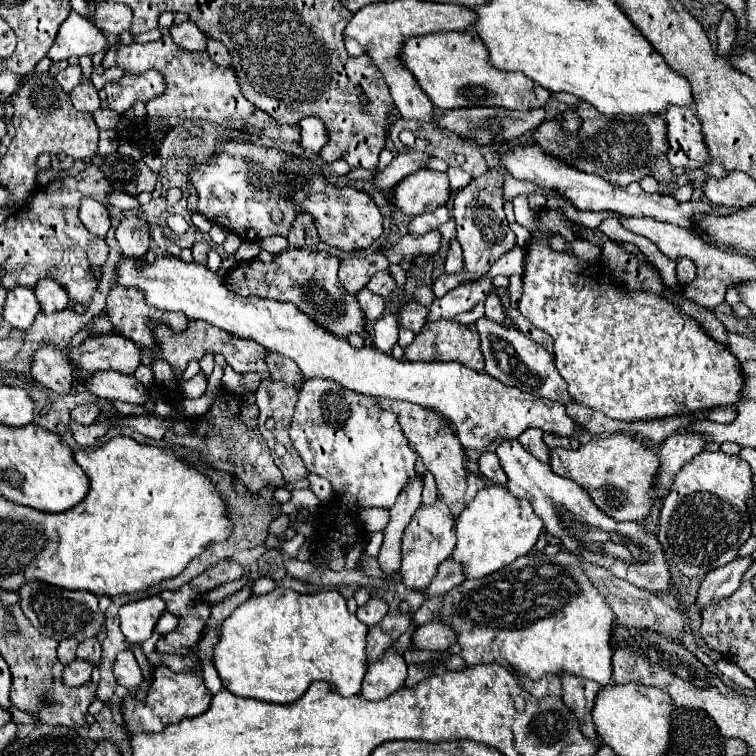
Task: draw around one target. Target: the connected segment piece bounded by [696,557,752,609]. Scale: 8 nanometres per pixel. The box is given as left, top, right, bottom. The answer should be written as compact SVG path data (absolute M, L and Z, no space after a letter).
M738 557L738 559L730 561L728 565L722 565L722 567L710 571L700 585L696 603L704 609L706 605L710 605L710 601L722 599L722 597L728 597L730 593L734 593L740 585L744 571L750 567L750 563L752 563L752 557Z

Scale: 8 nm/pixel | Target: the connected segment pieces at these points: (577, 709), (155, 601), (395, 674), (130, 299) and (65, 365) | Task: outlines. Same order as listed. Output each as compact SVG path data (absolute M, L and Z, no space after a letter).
M562 673L562 699L576 713L582 723L582 733L590 739L596 739L596 729L592 721L592 707L600 685L596 681L586 681L582 677L574 677L572 673Z
M158 595L144 597L140 601L132 601L120 607L120 629L126 635L126 641L132 645L144 643L162 615L166 605Z
M392 647L388 653L382 653L378 661L370 663L368 673L362 683L362 697L380 701L388 697L388 693L394 693L404 685L406 679L406 663L402 655Z
M114 285L110 295L108 295L108 317L112 321L112 325L116 327L116 333L126 333L126 337L134 339L136 343L140 343L144 349L154 349L154 327L156 323L168 323L168 327L176 333L182 333L186 327L188 327L188 317L184 313L172 313L172 311L162 311L162 309L156 309L152 305L146 303L142 291L138 289L132 289L132 287L120 287L120 285Z
M42 345L34 355L30 375L34 381L58 395L74 391L74 369L70 369L70 361L66 361L66 353L60 349Z

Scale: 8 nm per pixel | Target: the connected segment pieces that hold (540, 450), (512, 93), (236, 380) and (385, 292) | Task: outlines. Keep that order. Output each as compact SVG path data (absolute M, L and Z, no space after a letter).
M526 429L526 433L522 433L522 435L518 437L518 441L520 441L520 445L522 445L528 453L532 453L536 459L548 463L548 461L550 461L550 449L548 449L546 443L542 441L542 435L544 435L544 433L542 433L540 429Z
M448 31L412 37L402 47L402 61L428 93L436 109L456 107L506 107L506 109L540 109L546 105L550 91L536 85L518 71L498 71L490 67L488 49L474 31Z
M224 365L224 377L222 377L222 385L233 395L243 398L244 393L256 394L256 391L261 383L261 377L256 372L247 374L239 374L230 367Z
M382 271L382 273L376 273L374 277L370 277L370 281L366 283L366 289L370 289L374 295L388 297L390 293L396 291L396 281L392 279L392 275L388 271Z

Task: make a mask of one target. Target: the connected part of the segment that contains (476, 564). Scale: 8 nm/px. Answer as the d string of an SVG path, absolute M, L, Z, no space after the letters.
M486 485L466 505L464 513L456 521L458 543L452 553L454 561L464 565L468 579L486 577L502 567L510 565L520 555L526 555L538 541L544 521L534 515L528 501L512 497L506 485Z

